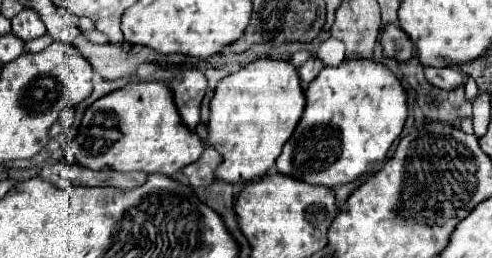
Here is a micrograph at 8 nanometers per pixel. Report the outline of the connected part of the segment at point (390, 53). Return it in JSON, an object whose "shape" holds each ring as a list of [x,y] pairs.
{"shape":[[[383,23],[383,33],[381,33],[381,45],[383,45],[383,55],[389,59],[395,59],[399,63],[405,63],[413,57],[413,43],[407,37],[407,33],[397,25],[397,23]]]}

